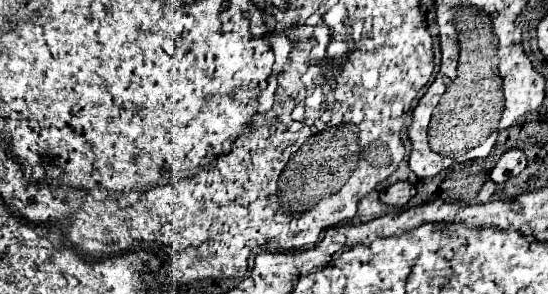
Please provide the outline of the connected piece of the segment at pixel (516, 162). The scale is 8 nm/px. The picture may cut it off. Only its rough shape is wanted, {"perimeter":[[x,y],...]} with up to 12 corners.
{"perimeter":[[514,147],[502,153],[490,177],[494,183],[520,175],[526,155]]}

